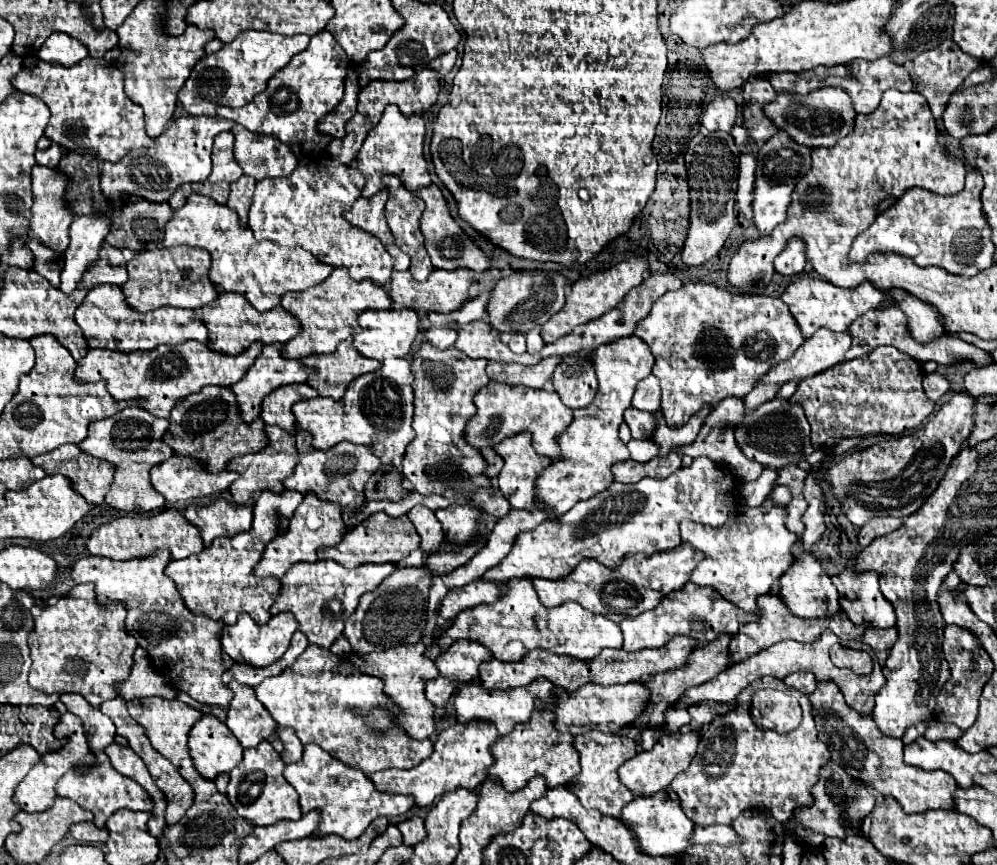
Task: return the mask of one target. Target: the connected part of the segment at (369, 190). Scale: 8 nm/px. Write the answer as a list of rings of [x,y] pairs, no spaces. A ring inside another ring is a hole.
[[[389,105],[385,109],[381,121],[367,133],[363,147],[359,149],[355,161],[349,163],[349,167],[355,167],[355,169],[363,171],[363,175],[365,175],[363,197],[375,195],[379,189],[383,189],[383,185],[377,183],[375,173],[397,175],[401,179],[403,187],[409,191],[431,185],[431,177],[427,173],[427,161],[423,157],[423,137],[425,137],[425,121],[421,119],[421,115],[405,117],[397,105]]]

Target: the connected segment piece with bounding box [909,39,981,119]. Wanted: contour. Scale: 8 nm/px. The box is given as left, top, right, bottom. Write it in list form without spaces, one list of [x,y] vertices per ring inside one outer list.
[[[945,39],[939,47],[921,53],[911,63],[909,75],[911,75],[911,81],[915,83],[915,91],[921,93],[927,99],[927,103],[929,103],[929,107],[933,111],[933,117],[935,119],[941,119],[951,93],[957,91],[963,85],[963,81],[967,79],[967,75],[971,71],[975,71],[979,65],[981,65],[981,61],[977,57],[971,57],[971,55],[963,53],[951,39]]]

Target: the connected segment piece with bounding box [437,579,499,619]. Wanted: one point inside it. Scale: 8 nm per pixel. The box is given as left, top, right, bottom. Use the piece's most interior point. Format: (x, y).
(479, 592)

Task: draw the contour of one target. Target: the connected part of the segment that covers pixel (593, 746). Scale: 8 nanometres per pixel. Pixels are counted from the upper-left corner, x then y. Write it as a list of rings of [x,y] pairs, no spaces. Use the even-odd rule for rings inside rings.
[[[589,731],[585,735],[579,735],[573,739],[575,749],[579,751],[579,763],[581,771],[567,783],[567,789],[573,791],[581,805],[587,809],[597,809],[603,815],[619,817],[623,805],[627,805],[633,799],[633,793],[619,781],[617,769],[635,757],[637,743],[631,737],[619,737],[615,733],[601,733],[601,731]]]

